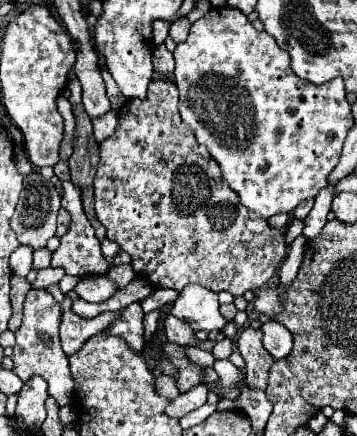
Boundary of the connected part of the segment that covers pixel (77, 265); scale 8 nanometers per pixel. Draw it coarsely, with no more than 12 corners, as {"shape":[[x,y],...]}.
{"shape":[[63,182],[63,208],[71,228],[53,252],[51,266],[65,274],[105,274],[101,254],[89,224],[81,186]]}

